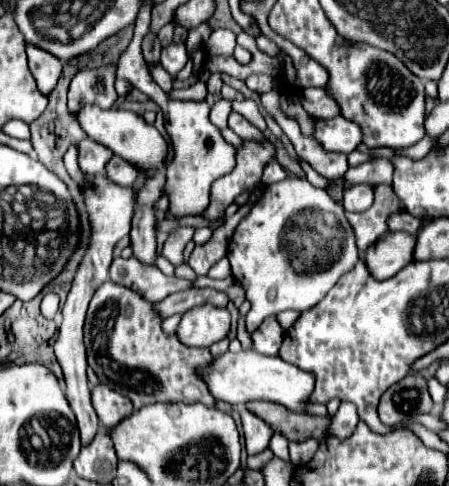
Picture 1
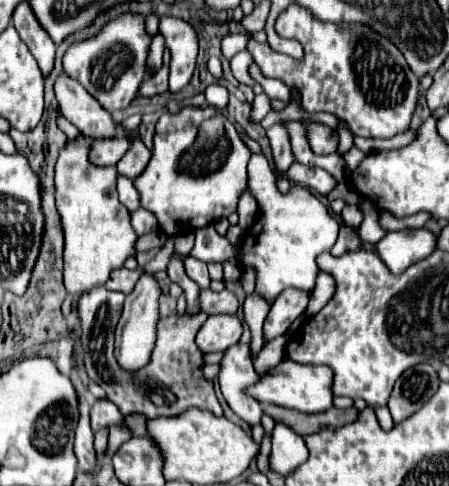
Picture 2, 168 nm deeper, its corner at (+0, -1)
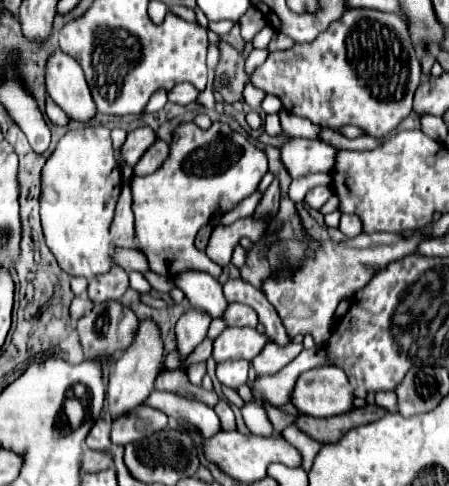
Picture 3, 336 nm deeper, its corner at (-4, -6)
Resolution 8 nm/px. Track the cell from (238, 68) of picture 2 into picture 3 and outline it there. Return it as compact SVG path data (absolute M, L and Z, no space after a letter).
M265 48L265 50L253 50L253 52L249 54L249 58L247 58L247 76L251 76L251 72L253 72L259 64L263 64L267 56L269 56L269 50L267 50L267 48Z

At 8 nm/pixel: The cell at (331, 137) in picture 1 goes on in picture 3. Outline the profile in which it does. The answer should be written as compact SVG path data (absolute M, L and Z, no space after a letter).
M291 138L281 146L281 162L293 180L315 172L329 172L335 162L335 148L321 140Z

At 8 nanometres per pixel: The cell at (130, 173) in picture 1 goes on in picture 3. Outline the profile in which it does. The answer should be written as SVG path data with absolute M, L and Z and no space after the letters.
M157 140L145 154L143 158L135 164L133 172L135 176L149 176L153 172L157 172L157 168L161 168L161 164L167 160L169 156L169 142Z

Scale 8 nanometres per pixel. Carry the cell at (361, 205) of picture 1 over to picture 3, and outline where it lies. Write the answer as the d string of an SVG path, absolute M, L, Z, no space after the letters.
M341 214L339 230L341 230L345 236L353 238L353 236L357 236L357 234L363 230L363 228L361 228L361 220L359 220L357 216L353 216L353 214Z

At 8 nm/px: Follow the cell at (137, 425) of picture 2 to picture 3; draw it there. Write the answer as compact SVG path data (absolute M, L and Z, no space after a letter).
M141 404L113 422L111 442L113 442L113 446L137 442L137 440L141 440L165 426L167 426L167 416L161 410Z

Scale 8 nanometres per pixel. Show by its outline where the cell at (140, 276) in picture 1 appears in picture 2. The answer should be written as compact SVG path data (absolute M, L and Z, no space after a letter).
M125 267L115 269L111 273L111 277L109 277L109 281L105 283L105 287L109 291L121 291L121 293L129 295L133 291L133 287L135 287L135 271L129 271Z

